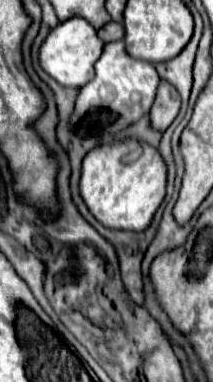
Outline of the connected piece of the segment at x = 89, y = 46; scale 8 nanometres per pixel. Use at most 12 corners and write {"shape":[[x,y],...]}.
{"shape":[[83,18],[53,28],[39,50],[61,86],[83,88],[103,52]]}

